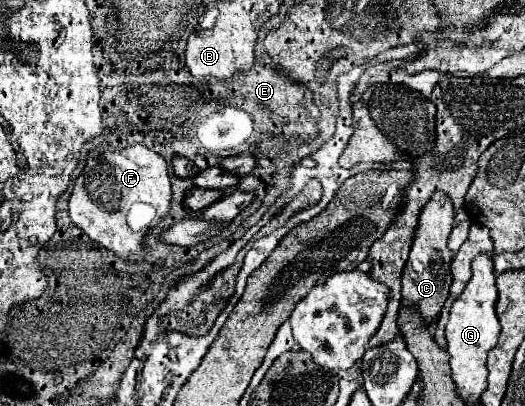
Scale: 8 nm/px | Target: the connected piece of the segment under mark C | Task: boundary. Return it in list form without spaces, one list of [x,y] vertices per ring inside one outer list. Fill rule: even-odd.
[[[435,193],[419,217],[415,241],[413,241],[409,259],[403,267],[403,289],[401,289],[403,293],[401,305],[417,309],[425,323],[433,323],[439,319],[443,303],[449,297],[449,287],[453,281],[449,265],[453,255],[447,247],[447,239],[453,225],[455,225],[455,213],[453,213],[451,201],[447,199],[445,193]]]

